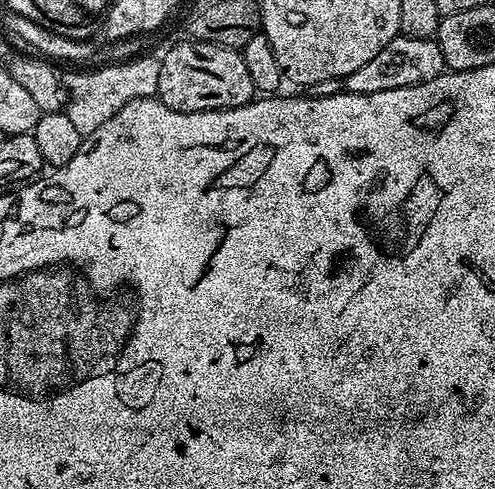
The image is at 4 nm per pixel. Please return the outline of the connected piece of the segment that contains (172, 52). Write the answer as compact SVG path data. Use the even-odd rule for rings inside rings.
M183 38L160 59L160 84L157 98L169 110L204 112L218 108L245 106L256 99L253 78L245 66L245 58L238 48L226 48L213 42Z

